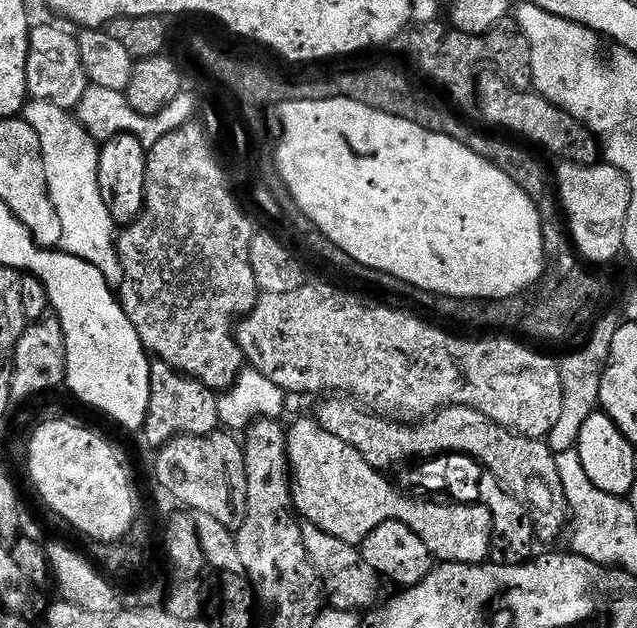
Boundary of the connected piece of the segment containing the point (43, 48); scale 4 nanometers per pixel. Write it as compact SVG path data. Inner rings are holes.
M40 25L37 29L35 26L28 39L26 79L29 94L33 98L53 101L55 105L76 107L90 86L88 73L82 63L79 40L56 25Z

